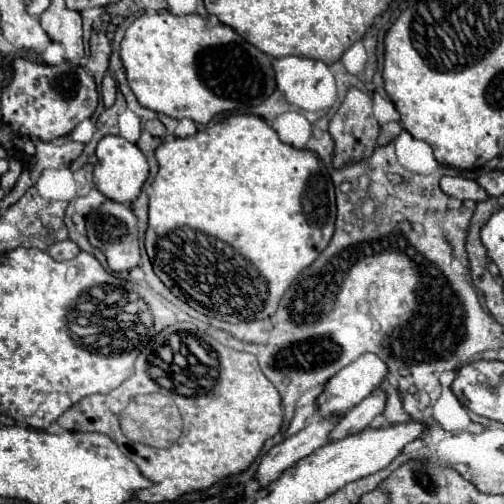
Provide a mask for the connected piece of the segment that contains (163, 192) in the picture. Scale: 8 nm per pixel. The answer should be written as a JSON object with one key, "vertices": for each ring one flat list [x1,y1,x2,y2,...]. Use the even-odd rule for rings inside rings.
{"vertices":[[229,114,222,120,206,130,198,130,190,138,172,138,156,148,156,160,158,160,158,174,152,182,152,190,148,194,148,230,146,230,146,252,154,266,156,276,164,282,164,286,178,296,182,302,192,306,194,310,222,320,222,322,244,322,244,320,262,320,270,318,282,294,288,290,288,286,294,282,294,278,308,268,320,252,328,246,332,234,334,234,334,220,336,220,336,200,334,200,334,184,330,182,328,170,322,164,322,160,312,150,296,150,288,144,284,144,278,134,272,130,272,126,266,124,264,118,254,114]]}

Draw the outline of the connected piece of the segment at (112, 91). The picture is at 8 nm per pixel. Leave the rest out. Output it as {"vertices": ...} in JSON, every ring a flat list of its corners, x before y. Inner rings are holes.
{"vertices":[[104,76,102,80,102,100,104,100,104,106,110,108,114,104,114,98,116,98,116,82,110,78,110,76]]}

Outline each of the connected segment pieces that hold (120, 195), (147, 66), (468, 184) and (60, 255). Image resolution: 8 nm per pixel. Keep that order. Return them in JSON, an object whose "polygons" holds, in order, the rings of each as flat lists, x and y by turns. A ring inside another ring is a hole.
{"polygons":[[[104,136,96,146,96,156,98,156,98,164,94,166,96,188,114,202,122,204,134,202,142,190,142,184,148,178,148,162,142,150,122,136]],[[198,14,138,16,120,42,120,58,138,102,176,120,190,118,196,124,208,124,220,112,248,112,276,90,270,56,240,38,230,26,210,28,208,20]],[[444,176,440,180,442,192,446,196,458,198,458,200,472,200,472,202,482,202,488,198,486,190,480,188,474,180,468,178,460,178,460,176]],[[62,240,62,242,56,242,48,248,48,254,54,258,54,260,70,260,74,256,78,256,80,248,72,242,72,240]]]}

